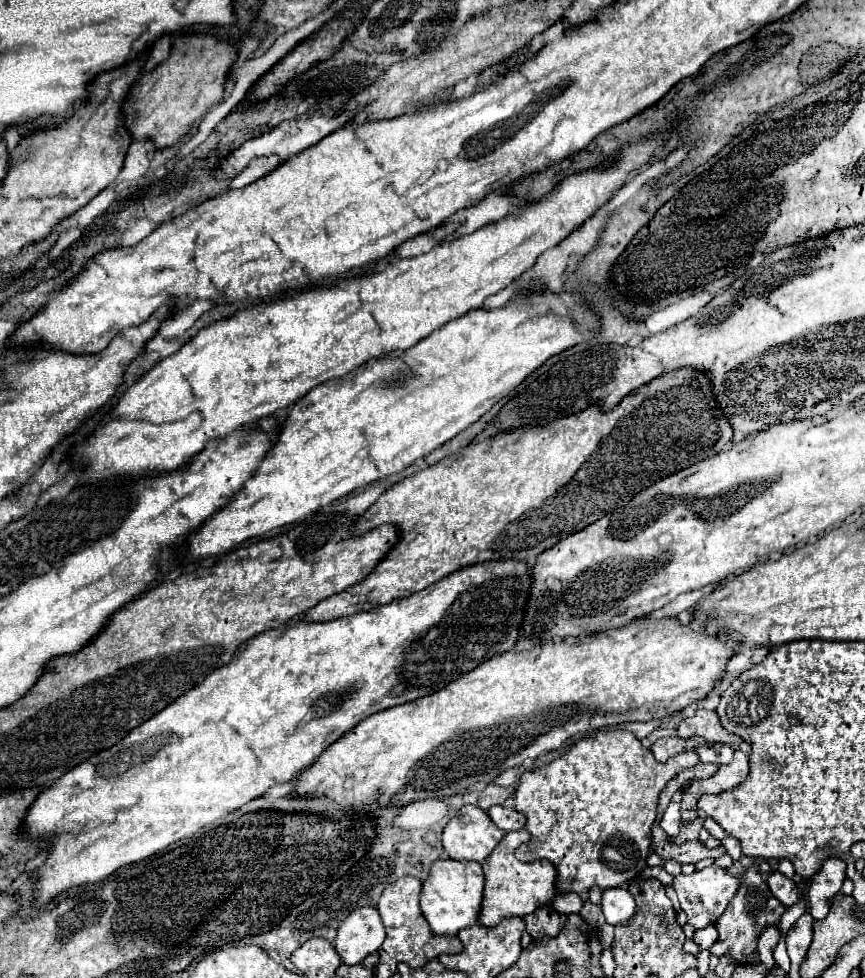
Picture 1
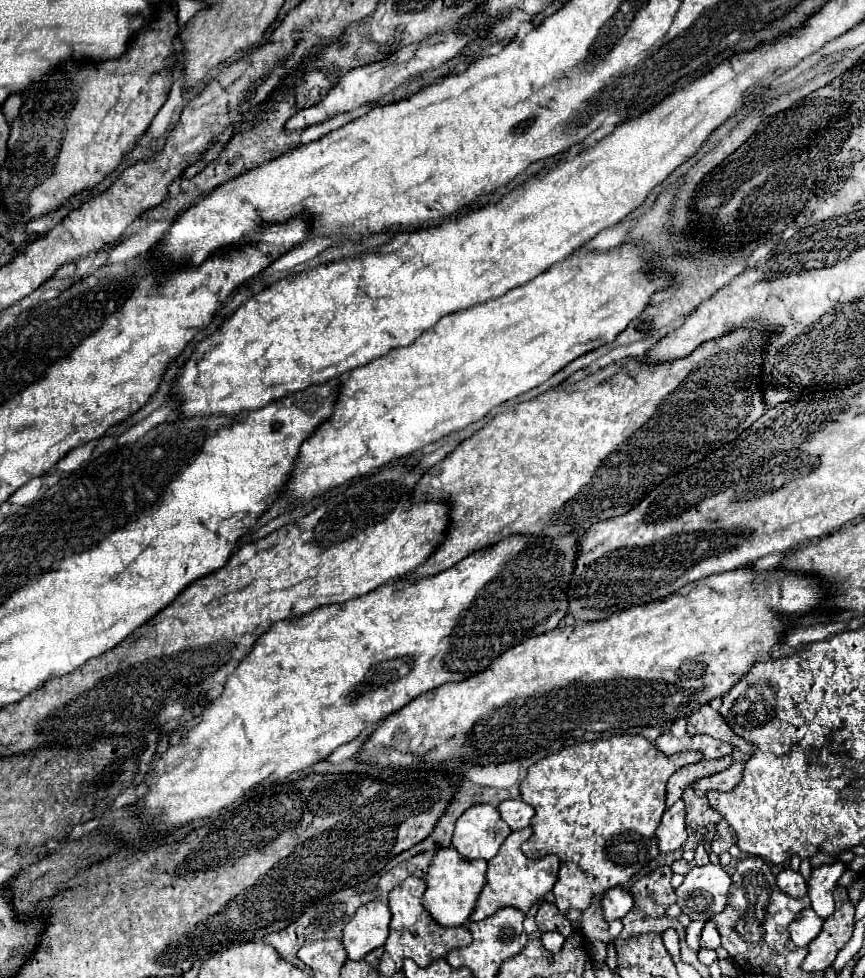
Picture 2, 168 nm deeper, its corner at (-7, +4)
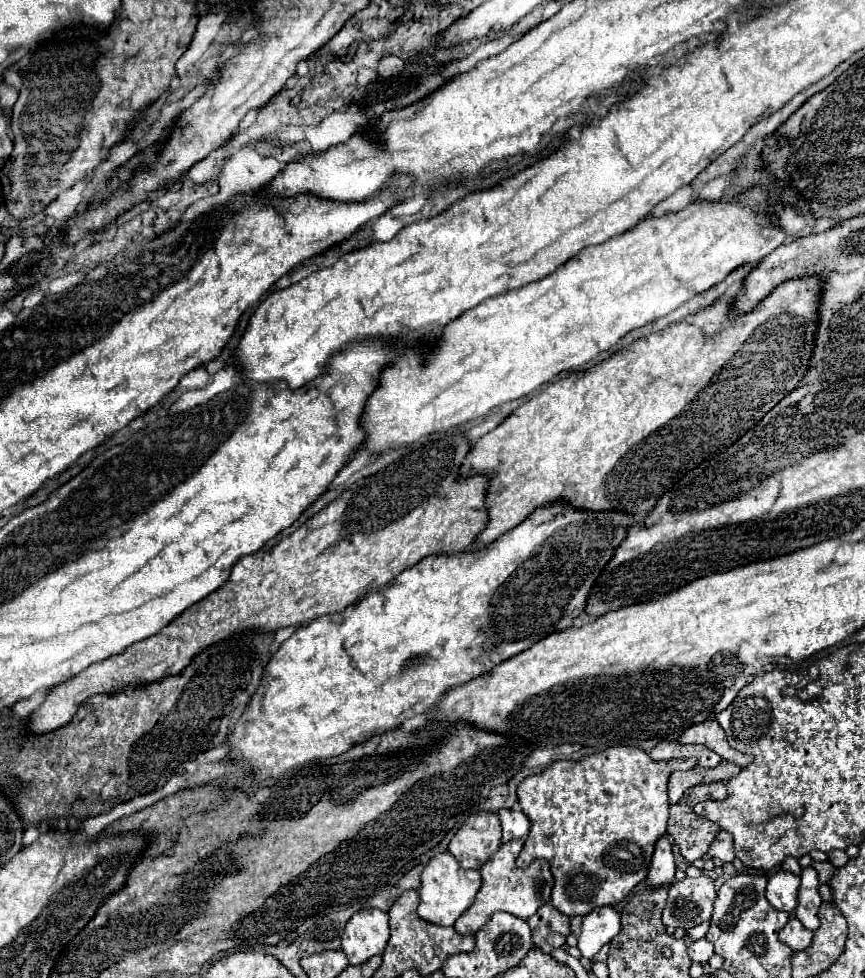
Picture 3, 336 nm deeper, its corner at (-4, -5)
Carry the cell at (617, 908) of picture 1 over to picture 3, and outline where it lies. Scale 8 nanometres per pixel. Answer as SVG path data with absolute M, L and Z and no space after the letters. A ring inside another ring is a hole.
M602 907L590 911L582 919L582 933L578 937L578 949L582 957L594 959L604 943L610 943L620 933L620 913L614 907Z

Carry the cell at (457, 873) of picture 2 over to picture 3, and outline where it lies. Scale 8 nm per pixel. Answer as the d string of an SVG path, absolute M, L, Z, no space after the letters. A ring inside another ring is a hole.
M438 853L436 857L430 859L430 863L422 871L422 887L420 887L420 905L418 905L418 915L434 925L450 927L456 923L458 917L462 917L468 907L474 903L476 893L480 891L480 873L478 871L468 871L458 865L458 861L448 853Z

